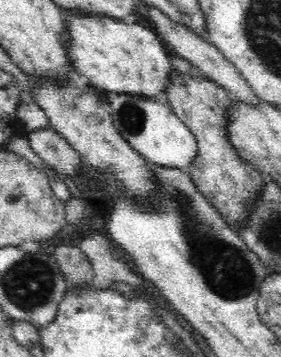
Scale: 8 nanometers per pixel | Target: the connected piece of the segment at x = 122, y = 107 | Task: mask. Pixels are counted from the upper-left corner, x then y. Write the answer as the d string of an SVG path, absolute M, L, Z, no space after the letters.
M127 93L104 94L103 97L110 104L110 114L115 127L147 163L181 169L184 172L187 172L189 167L193 167L193 161L197 157L195 136L179 119L170 105L149 97L139 97Z

